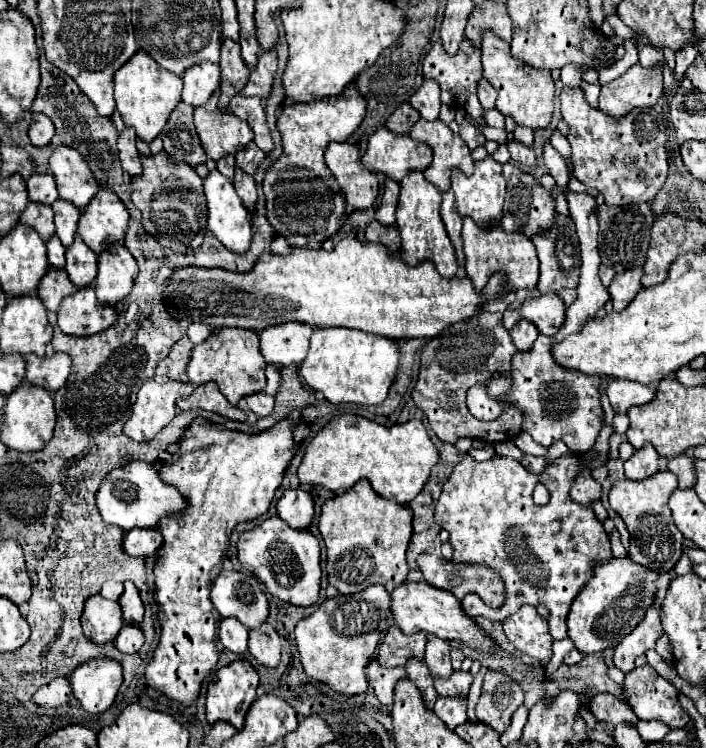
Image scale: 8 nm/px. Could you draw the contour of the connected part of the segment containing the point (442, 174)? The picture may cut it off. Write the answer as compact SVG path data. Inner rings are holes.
M419 120L409 136L413 140L421 140L433 148L433 160L425 168L425 178L433 182L441 192L449 190L451 168L463 170L463 174L471 174L473 158L467 144L461 140L459 134L453 134L443 120Z

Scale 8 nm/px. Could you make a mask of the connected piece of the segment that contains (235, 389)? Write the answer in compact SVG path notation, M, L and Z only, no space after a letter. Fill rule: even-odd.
M219 328L205 342L197 344L191 352L191 360L187 364L189 382L195 386L205 382L217 382L221 394L237 406L239 398L247 394L261 392L265 388L265 368L267 362L259 348L259 334L255 330L245 328Z

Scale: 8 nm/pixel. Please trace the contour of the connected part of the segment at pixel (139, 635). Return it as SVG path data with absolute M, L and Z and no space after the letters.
M125 624L115 638L115 646L125 654L135 654L143 646L143 632L139 626Z

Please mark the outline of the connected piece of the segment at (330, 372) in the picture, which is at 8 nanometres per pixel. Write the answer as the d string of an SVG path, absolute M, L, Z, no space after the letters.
M317 328L311 334L307 358L301 362L301 376L313 388L333 402L381 404L387 398L389 386L399 368L399 348L391 338L377 338L361 330Z

